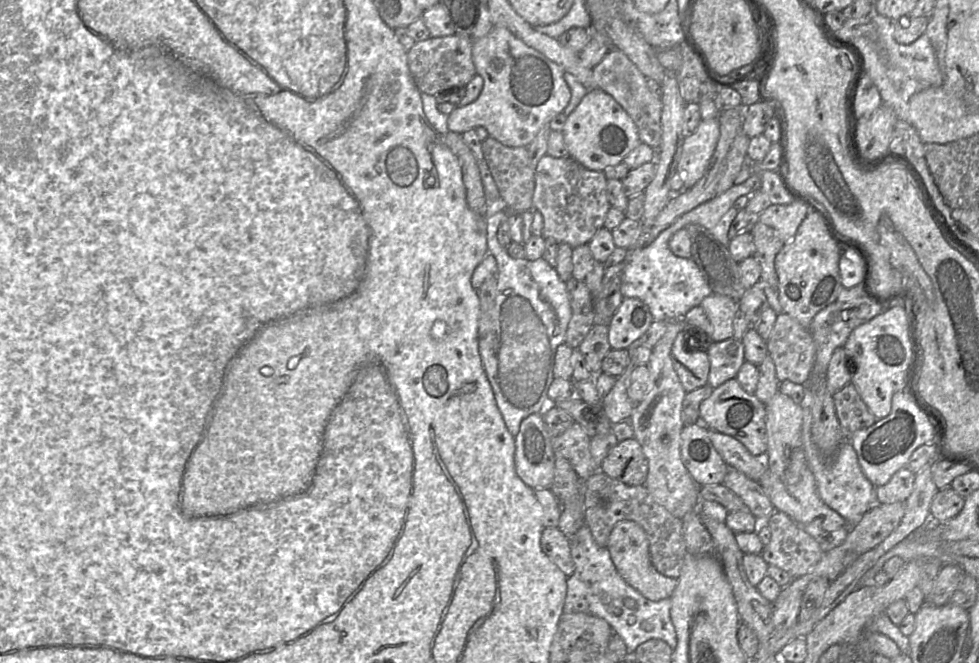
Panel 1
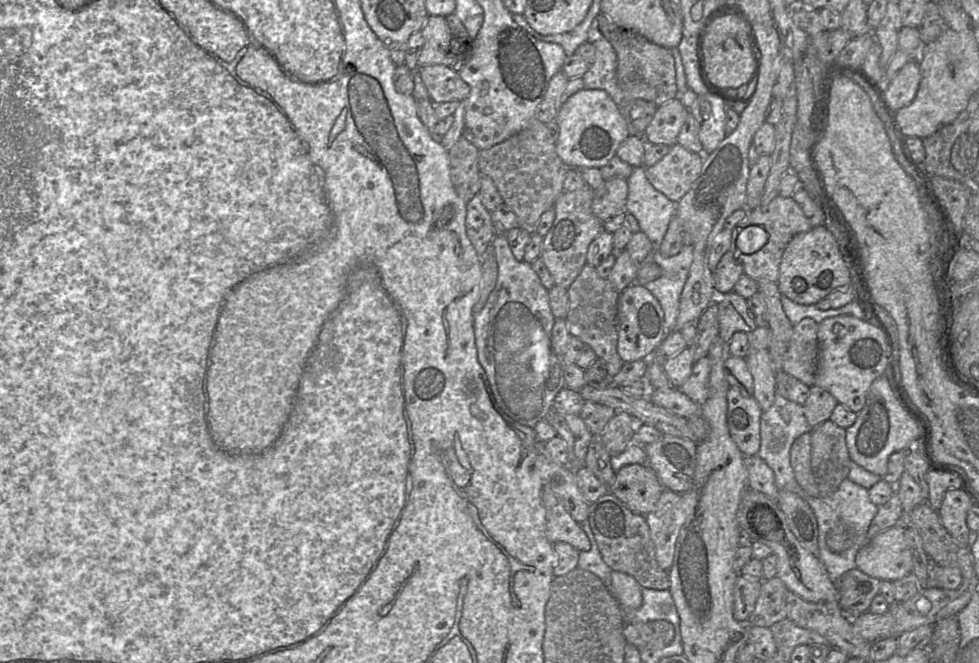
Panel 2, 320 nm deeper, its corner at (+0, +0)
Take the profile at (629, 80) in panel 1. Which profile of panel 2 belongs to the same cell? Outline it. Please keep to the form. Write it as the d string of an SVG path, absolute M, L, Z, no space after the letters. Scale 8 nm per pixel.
M678 98L669 100L657 107L656 112L644 132L648 144L673 146L684 124L689 109Z

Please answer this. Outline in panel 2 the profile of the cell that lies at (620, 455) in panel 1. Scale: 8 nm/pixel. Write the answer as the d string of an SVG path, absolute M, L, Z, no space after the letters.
M630 464L615 474L610 492L632 512L646 517L657 505L665 489L647 464Z

